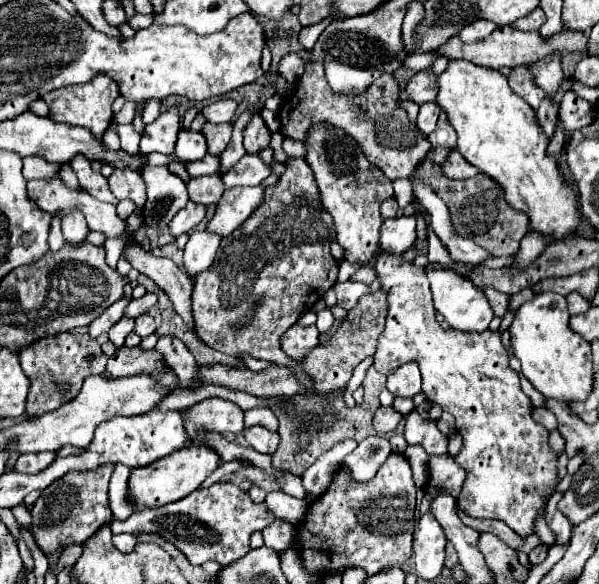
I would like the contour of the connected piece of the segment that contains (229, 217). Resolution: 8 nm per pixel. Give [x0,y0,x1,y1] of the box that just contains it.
[206,186,264,236]

